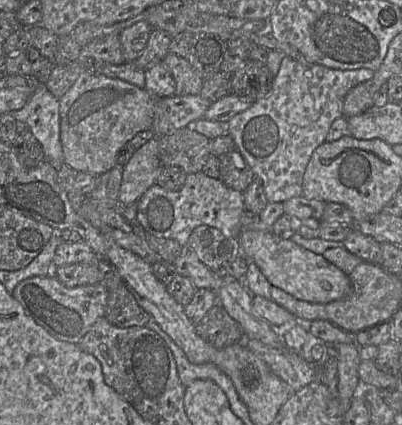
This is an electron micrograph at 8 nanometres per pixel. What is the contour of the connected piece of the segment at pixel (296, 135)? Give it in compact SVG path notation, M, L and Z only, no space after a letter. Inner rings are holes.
M285 56L273 80L269 94L253 103L247 110L228 121L228 132L244 160L263 185L269 203L283 203L302 196L302 182L306 167L314 151L325 142L332 123L343 116L343 102L347 93L360 83L372 79L375 71L360 68L332 69L319 64L302 64Z

